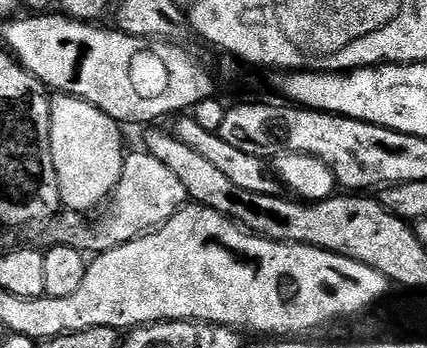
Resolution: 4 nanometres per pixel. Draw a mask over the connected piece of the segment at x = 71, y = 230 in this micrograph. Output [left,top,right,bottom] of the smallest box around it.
[48,151,189,255]

